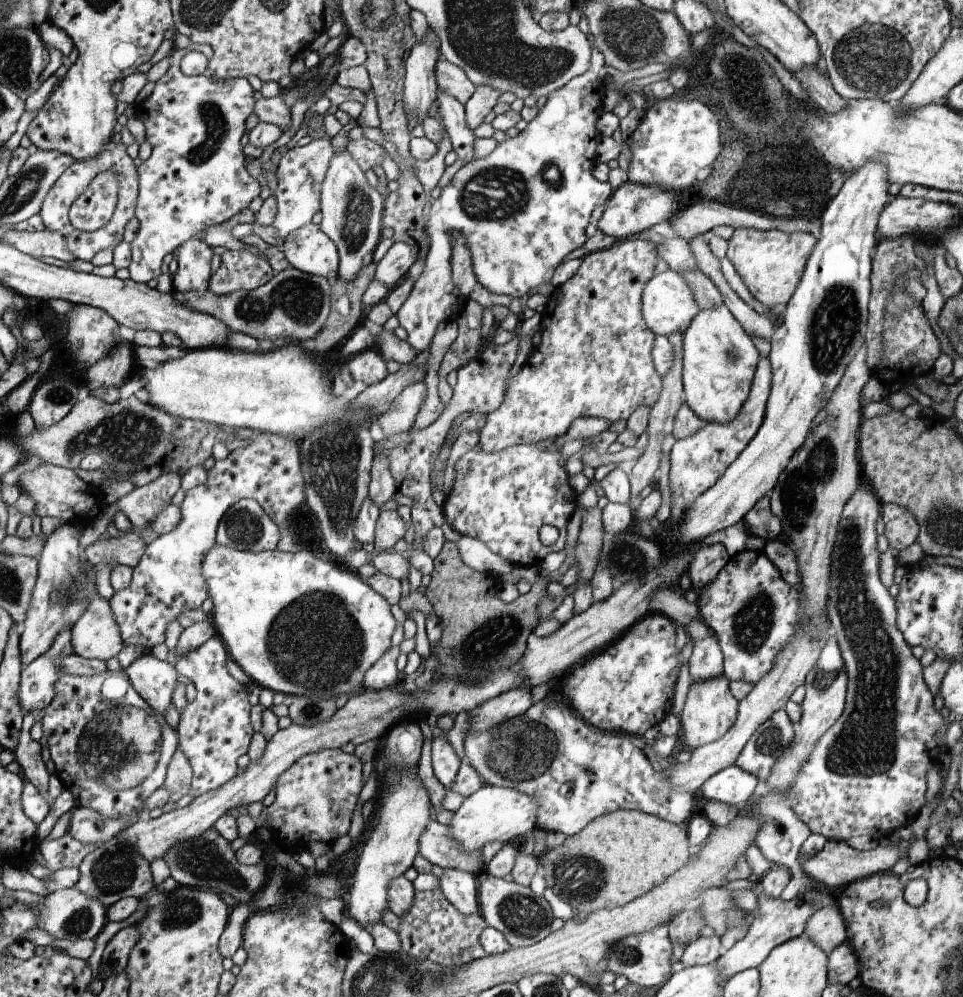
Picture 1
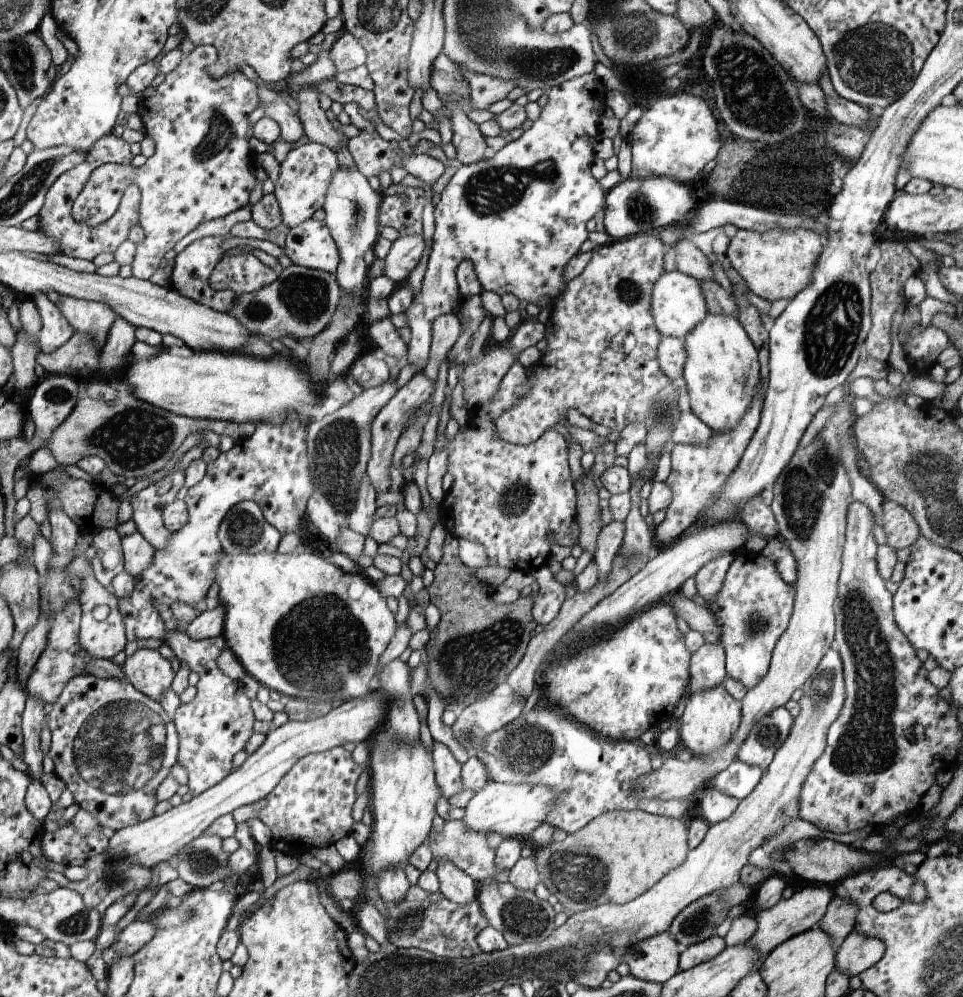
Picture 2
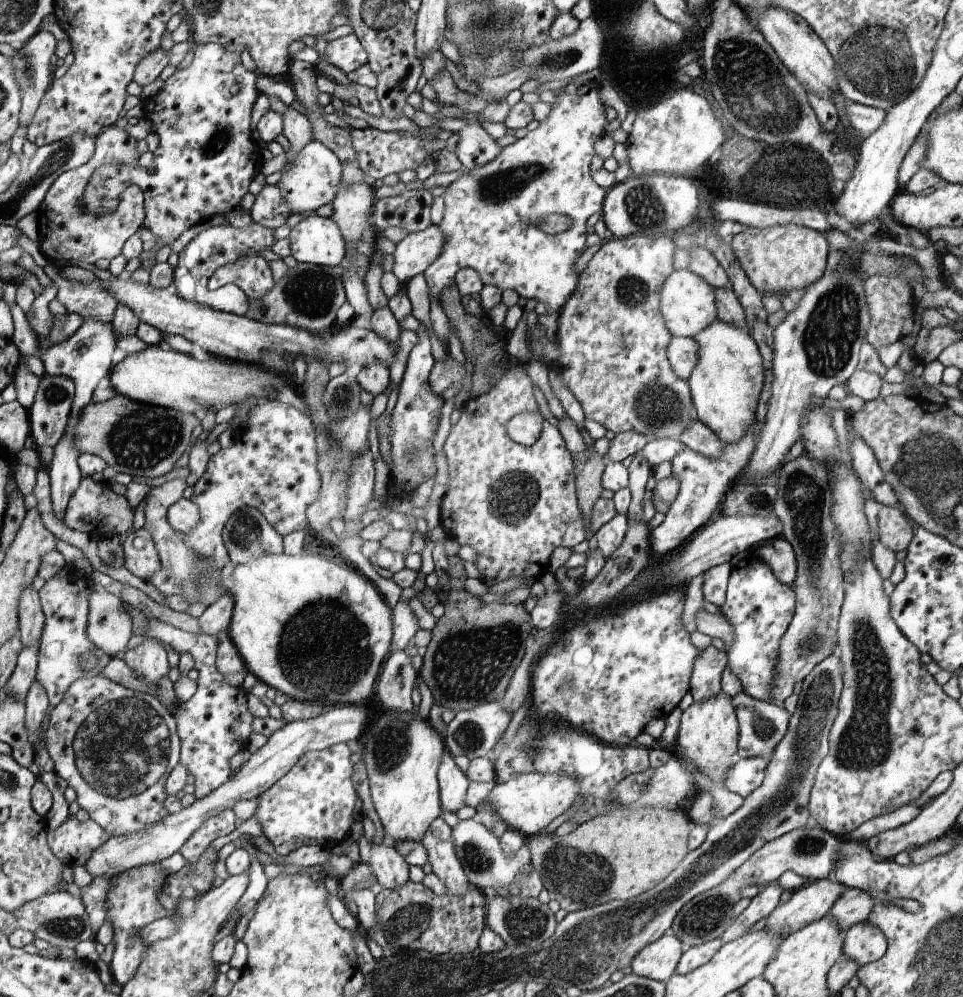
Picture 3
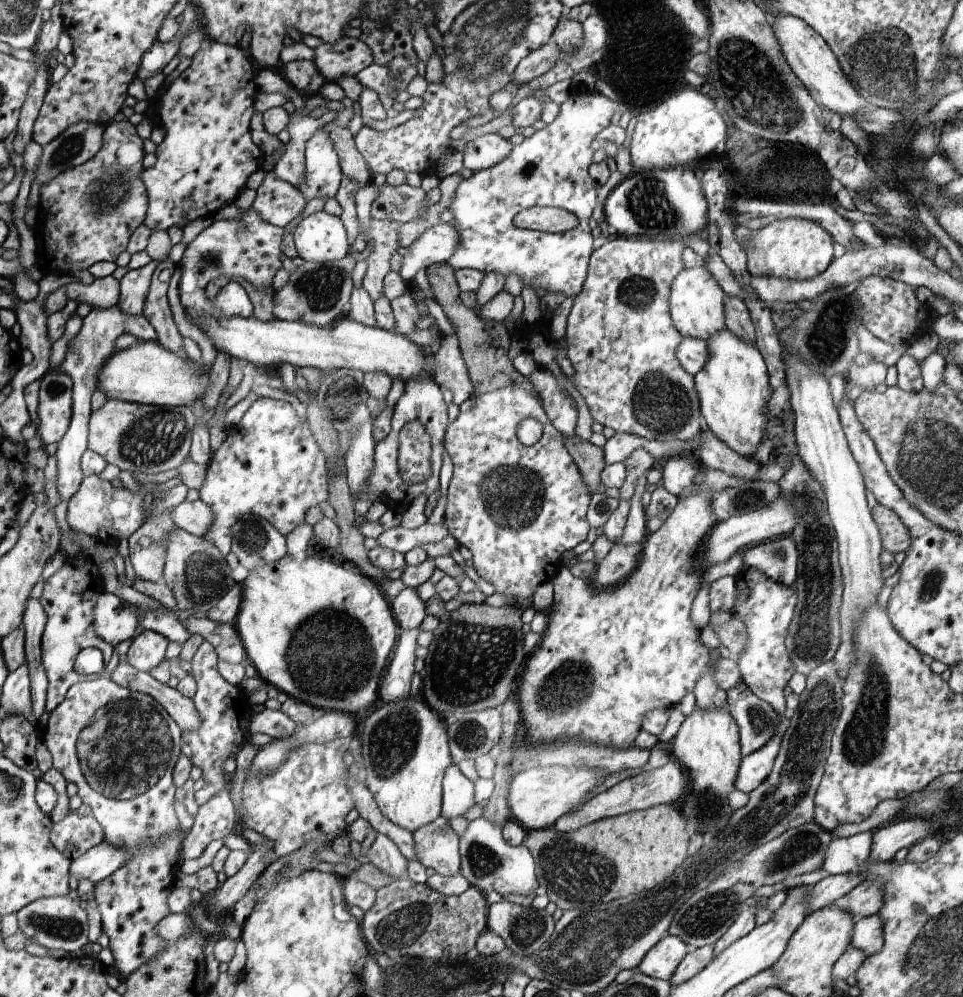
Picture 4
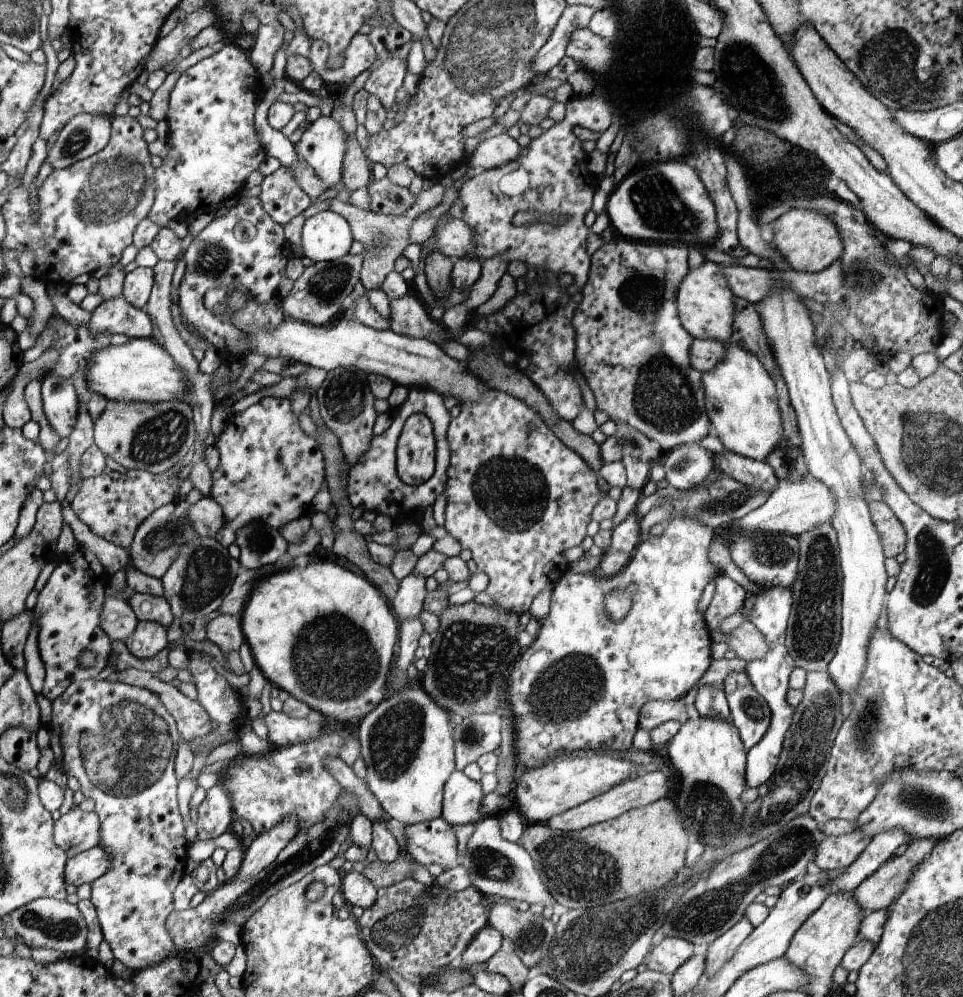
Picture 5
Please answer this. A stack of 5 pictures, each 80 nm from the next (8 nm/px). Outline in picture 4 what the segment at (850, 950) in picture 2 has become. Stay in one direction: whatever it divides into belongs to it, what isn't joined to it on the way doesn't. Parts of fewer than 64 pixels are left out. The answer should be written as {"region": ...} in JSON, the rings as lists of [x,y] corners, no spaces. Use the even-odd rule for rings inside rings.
{"region":[[[878,913],[868,918],[856,919],[850,944],[852,948],[862,950],[867,957],[878,954],[884,948],[882,922]]]}

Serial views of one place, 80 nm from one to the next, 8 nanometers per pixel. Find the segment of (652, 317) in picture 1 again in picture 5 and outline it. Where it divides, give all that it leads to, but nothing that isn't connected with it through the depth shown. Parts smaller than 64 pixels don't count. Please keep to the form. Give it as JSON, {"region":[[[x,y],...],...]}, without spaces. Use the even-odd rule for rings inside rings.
{"region":[[[704,261],[698,268],[688,270],[676,292],[676,308],[680,324],[693,339],[725,342],[732,337],[734,294],[727,288],[721,265]]]}

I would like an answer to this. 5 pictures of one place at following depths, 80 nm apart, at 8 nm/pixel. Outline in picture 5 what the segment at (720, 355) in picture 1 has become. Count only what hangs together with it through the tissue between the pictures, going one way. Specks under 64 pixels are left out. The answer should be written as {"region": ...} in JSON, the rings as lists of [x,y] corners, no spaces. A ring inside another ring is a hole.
{"region":[[[731,339],[722,342],[724,360],[702,373],[704,409],[724,448],[748,459],[765,461],[782,440],[782,416],[776,386],[764,364]]]}

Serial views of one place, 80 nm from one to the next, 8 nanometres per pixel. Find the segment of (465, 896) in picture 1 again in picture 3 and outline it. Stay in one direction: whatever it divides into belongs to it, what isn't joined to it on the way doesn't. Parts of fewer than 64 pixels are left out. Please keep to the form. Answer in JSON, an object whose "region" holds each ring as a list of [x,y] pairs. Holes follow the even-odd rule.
{"region":[[[439,817],[420,841],[428,851],[432,871],[448,888],[448,895],[462,896],[472,890],[472,882],[456,856],[453,827]]]}

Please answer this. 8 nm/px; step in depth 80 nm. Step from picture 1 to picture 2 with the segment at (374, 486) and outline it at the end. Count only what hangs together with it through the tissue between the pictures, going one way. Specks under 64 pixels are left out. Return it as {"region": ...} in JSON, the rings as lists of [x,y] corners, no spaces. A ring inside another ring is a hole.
{"region":[[[422,372],[416,373],[412,379],[380,409],[373,420],[371,457],[367,464],[368,476],[378,493],[384,493],[390,489],[390,474],[388,468],[392,465],[392,454],[398,438],[405,431],[409,416],[419,409],[433,394],[434,383],[426,378]]]}

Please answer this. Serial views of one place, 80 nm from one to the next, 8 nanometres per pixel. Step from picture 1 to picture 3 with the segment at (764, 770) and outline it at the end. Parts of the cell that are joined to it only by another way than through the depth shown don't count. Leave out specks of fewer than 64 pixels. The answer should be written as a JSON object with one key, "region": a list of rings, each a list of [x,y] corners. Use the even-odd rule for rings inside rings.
{"region":[[[744,691],[736,694],[731,700],[736,706],[736,716],[738,716],[739,725],[738,752],[736,752],[736,758],[771,758],[776,746],[778,746],[778,742],[788,732],[791,715],[788,714],[784,706],[768,701],[759,701],[756,698],[751,698]]]}

